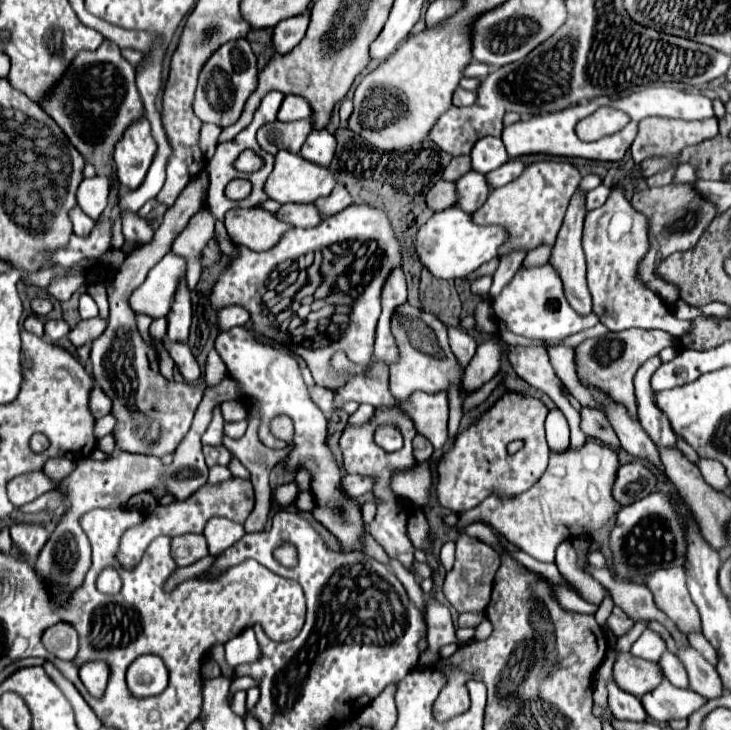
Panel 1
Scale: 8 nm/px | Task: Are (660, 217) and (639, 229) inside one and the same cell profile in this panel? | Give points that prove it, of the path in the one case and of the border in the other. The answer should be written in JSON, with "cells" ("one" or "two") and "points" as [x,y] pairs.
{"cells":"two","points":[[630,201],[637,211],[648,215],[650,221],[649,239],[651,246],[648,255],[640,264],[639,271],[641,281],[645,284]]}

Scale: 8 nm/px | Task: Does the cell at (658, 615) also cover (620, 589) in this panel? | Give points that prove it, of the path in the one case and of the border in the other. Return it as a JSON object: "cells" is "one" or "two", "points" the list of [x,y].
{"cells":"one","points":[[636,606]]}

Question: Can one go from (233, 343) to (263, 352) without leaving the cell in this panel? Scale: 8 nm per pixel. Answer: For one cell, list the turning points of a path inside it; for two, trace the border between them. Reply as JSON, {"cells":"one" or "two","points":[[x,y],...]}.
{"cells":"one","points":[[231,349]]}

